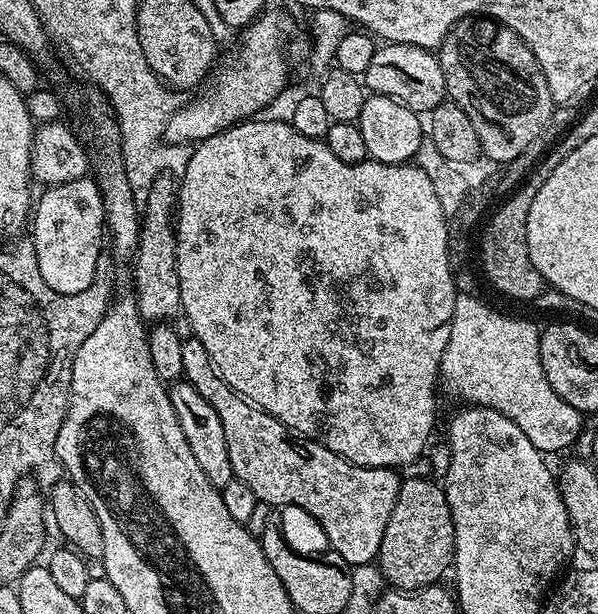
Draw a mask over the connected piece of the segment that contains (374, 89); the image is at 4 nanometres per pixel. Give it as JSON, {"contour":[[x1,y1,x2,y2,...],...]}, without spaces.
{"contour":[[382,44,375,49,372,64,368,64,364,85,370,94,383,94,403,102,418,115,429,115,440,103,447,101,446,81,437,57,431,51,408,44]]}

